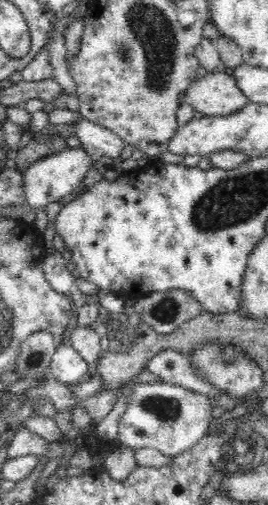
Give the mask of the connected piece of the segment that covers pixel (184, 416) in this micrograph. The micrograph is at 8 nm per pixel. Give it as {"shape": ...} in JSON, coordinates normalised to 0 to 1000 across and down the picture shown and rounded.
{"shape":[[[612,756],[504,758],[493,766],[466,766],[437,794],[478,788],[474,806],[440,838],[440,873],[478,881],[493,889],[571,887],[593,891],[612,903],[672,901],[683,893],[713,889],[772,853],[791,836],[787,798],[761,780],[687,770],[672,764],[634,762]]]}

